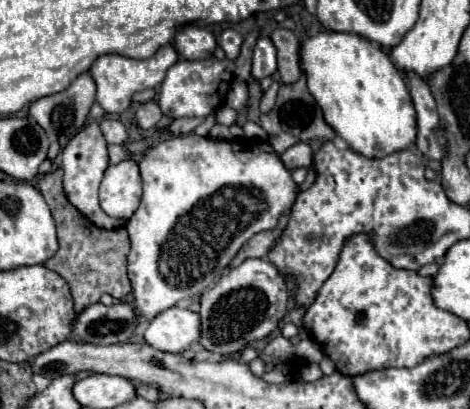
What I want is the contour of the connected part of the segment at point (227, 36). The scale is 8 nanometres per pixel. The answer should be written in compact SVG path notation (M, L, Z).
M233 29L223 31L221 37L219 37L219 45L221 45L221 49L225 51L227 59L231 59L231 61L239 55L241 43L243 43L243 37L241 37L237 31L233 31Z

